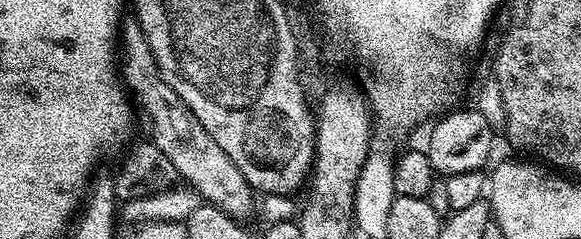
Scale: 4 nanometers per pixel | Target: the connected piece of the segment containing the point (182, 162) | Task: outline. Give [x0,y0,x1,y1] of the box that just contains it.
[118,18,253,221]

